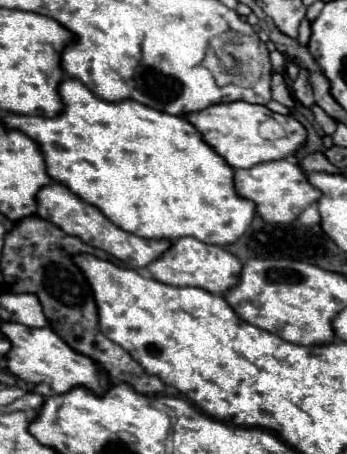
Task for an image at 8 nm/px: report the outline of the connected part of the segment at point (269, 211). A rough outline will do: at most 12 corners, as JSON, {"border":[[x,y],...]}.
{"border":[[299,163],[235,171],[237,193],[267,223],[293,223],[319,201]]}

